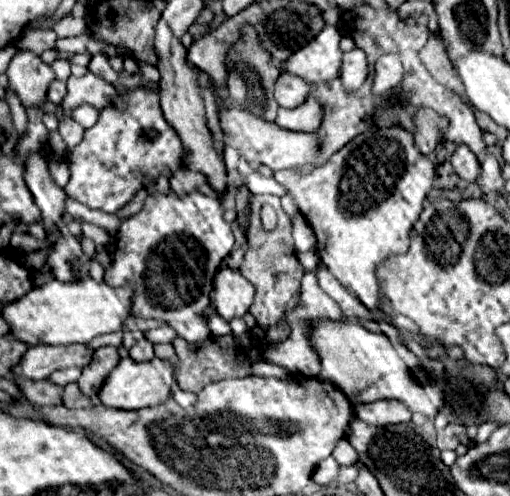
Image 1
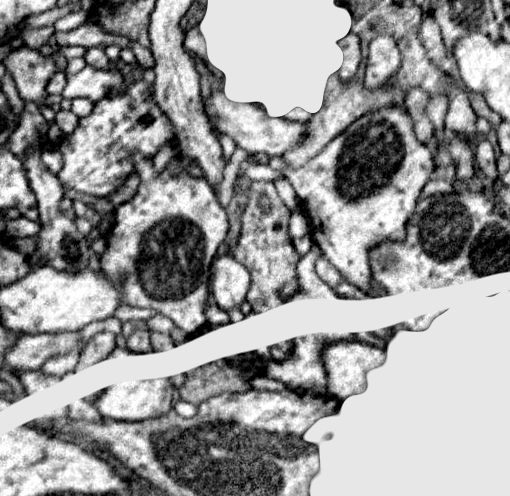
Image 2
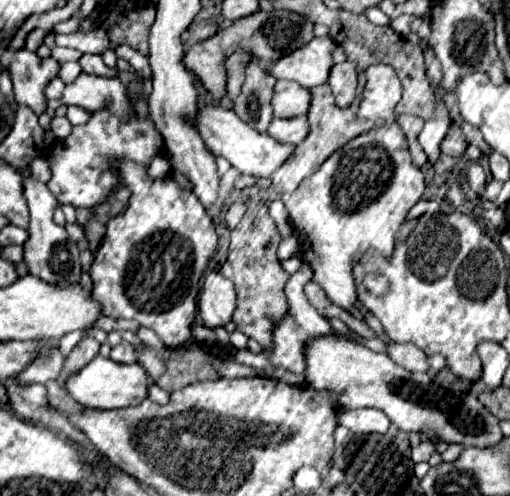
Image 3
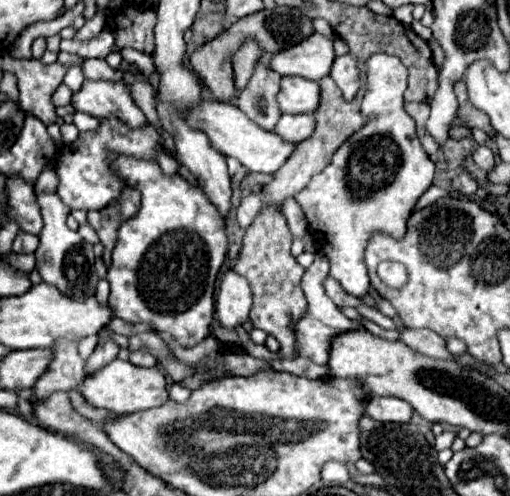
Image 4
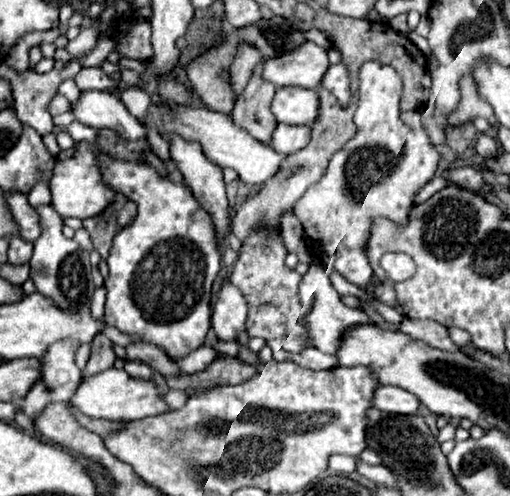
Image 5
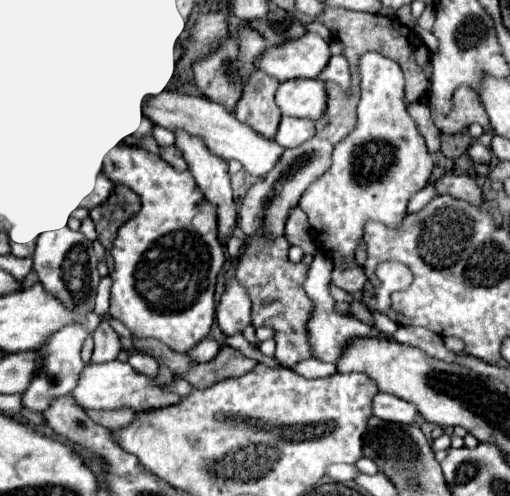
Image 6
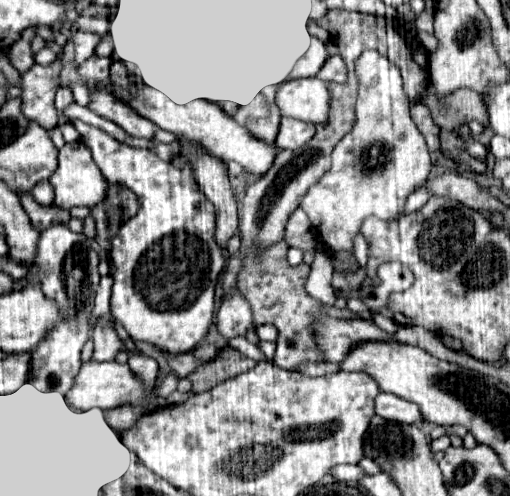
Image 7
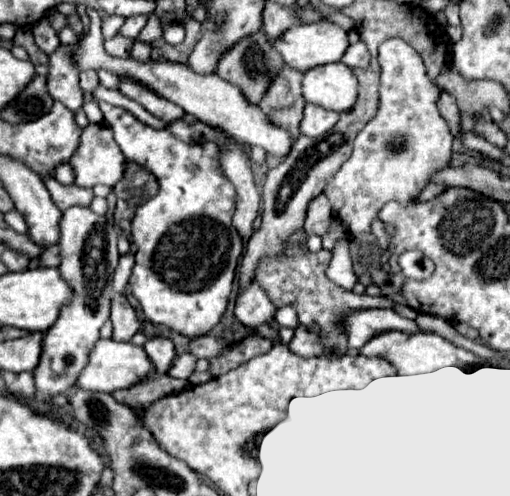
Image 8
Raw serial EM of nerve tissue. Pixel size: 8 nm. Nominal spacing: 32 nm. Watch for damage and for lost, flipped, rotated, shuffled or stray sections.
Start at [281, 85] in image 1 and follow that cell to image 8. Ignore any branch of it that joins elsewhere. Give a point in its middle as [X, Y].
[333, 86]

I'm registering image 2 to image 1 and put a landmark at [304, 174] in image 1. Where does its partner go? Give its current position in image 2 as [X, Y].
[300, 161]

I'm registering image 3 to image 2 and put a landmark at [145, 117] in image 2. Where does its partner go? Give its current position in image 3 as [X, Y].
[141, 130]

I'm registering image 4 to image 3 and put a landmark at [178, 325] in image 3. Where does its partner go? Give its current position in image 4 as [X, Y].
[196, 324]

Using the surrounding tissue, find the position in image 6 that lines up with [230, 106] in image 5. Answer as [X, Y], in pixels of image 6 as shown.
[234, 97]

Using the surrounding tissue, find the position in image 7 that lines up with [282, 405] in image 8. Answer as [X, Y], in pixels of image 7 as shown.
[266, 421]

